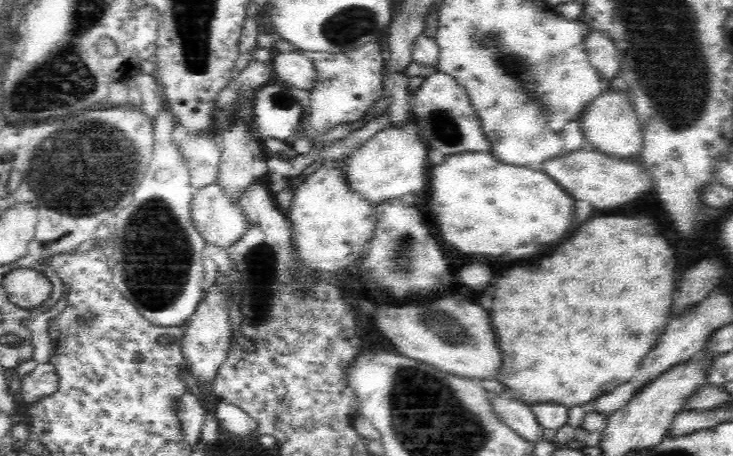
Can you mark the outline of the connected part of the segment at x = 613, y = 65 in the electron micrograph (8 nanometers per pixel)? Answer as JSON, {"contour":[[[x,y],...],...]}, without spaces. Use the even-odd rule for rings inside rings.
{"contour":[[[590,30],[588,36],[584,38],[584,46],[586,46],[586,52],[590,56],[592,66],[608,82],[612,78],[616,78],[618,72],[622,72],[622,56],[620,56],[620,50],[618,50],[616,42],[612,42],[612,38],[608,38],[608,34],[602,34],[598,30]]]}

